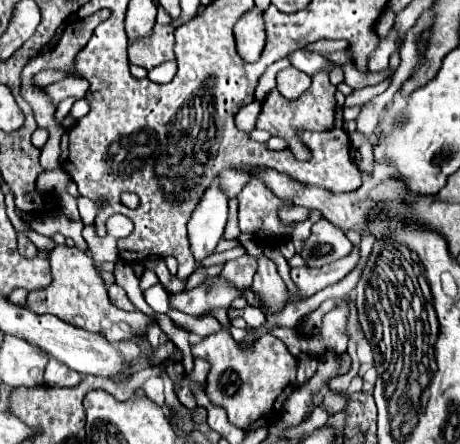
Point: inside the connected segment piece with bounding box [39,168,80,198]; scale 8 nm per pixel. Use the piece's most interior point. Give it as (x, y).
(57, 181)

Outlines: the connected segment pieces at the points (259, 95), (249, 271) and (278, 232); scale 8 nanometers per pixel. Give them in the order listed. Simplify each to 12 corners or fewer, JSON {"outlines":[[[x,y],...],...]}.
{"outlines":[[[286,57],[266,68],[261,74],[255,98],[267,98],[267,92],[275,88],[277,72],[291,63]],[[245,254],[229,260],[221,272],[235,286],[249,286],[257,271]],[[257,176],[239,192],[238,226],[261,240],[291,236],[297,252],[319,214],[283,226],[279,200]]]}

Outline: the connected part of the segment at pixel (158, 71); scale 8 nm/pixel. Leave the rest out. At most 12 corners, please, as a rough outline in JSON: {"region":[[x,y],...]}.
{"region":[[175,60],[149,70],[149,80],[167,84],[177,72]]}

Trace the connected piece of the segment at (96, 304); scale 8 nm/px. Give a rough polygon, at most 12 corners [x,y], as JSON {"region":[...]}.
{"region":[[55,246],[29,310],[131,340],[153,318],[109,302],[87,252]]}

